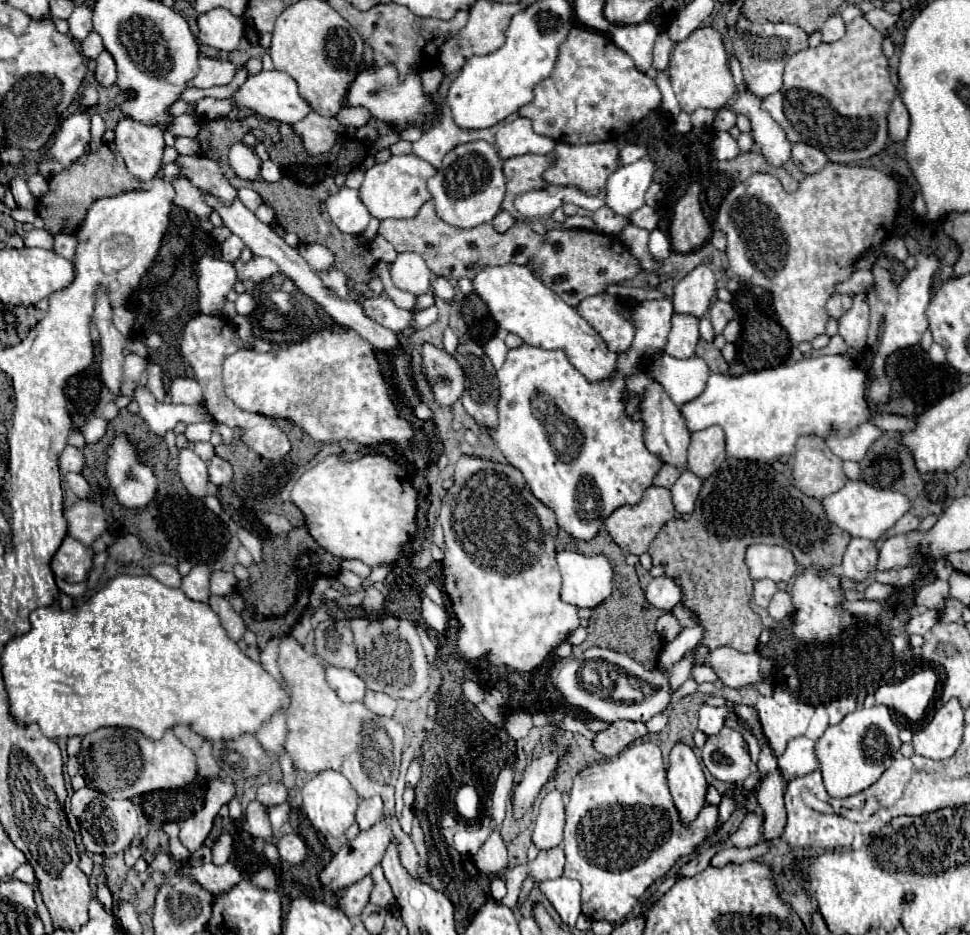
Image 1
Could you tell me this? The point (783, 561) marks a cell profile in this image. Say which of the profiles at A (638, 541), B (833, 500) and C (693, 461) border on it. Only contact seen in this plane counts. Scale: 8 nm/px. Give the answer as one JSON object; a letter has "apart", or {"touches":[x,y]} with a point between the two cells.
{"A":"apart","B":"apart","C":"apart"}

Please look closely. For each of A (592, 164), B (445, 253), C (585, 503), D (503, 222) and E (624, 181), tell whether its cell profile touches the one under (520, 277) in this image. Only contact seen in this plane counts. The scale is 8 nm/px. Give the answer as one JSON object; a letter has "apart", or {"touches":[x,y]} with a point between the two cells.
{"A":"apart","B":{"touches":[500,265]},"C":{"touches":[575,366]},"D":"apart","E":"apart"}

